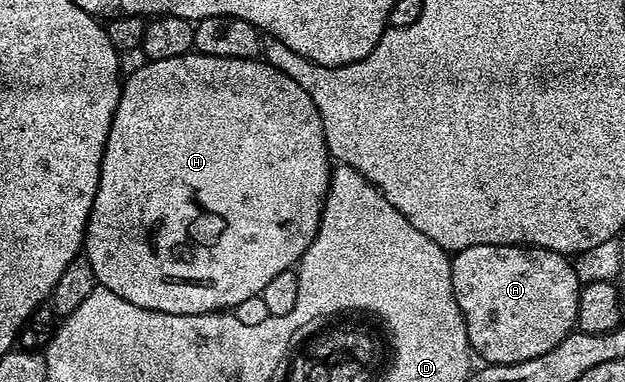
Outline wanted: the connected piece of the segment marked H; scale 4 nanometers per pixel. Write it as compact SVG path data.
M193 50L178 58L148 60L144 62L141 68L134 69L129 76L127 73L126 79L123 81L118 106L114 110L114 118L110 126L110 134L106 138L106 150L102 158L102 170L98 182L98 194L94 194L94 206L88 215L88 228L84 231L82 254L88 259L90 266L94 266L94 278L97 285L118 294L118 298L126 298L126 302L134 302L134 306L142 306L146 310L158 310L162 314L186 314L187 316L190 314L206 314L207 312L228 312L236 308L238 302L246 302L246 298L254 298L262 290L266 290L269 282L277 274L282 274L282 270L290 270L299 265L302 254L306 254L310 242L314 242L314 234L318 234L318 226L324 209L324 199L328 197L328 179L332 177L332 169L333 165L330 163L326 134L322 130L322 118L318 114L318 106L314 106L314 102L310 102L310 94L306 94L306 90L302 90L302 86L298 86L298 82L294 82L294 78L286 78L286 74L282 74L274 66L265 64L263 59L214 58Z

